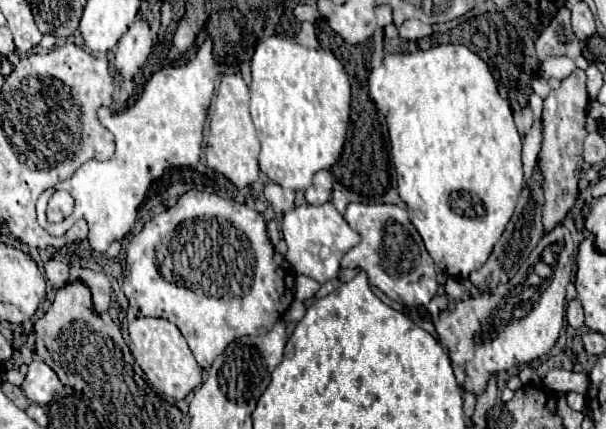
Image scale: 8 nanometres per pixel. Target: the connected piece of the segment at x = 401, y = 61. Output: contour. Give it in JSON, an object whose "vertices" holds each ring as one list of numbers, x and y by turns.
{"vertices":[[441,44,429,50,419,50,415,54,389,54,385,56,383,64,375,70,371,70,369,74,369,96,375,102,377,110,381,114,385,114,387,120,387,128,389,128,389,138,391,141,391,154,393,154,393,164,395,164,395,172,397,172,397,186,399,186,399,196,403,198,403,202,407,204,409,216,413,226,417,228,417,232,421,234,427,252,431,254,433,262,449,276,453,278,461,278,467,280,471,272,475,272,477,268,481,268,481,264,485,264,485,260,489,258,489,252,493,250,493,244,501,238,501,232,505,230,505,224,509,222,513,208,517,204,517,198,521,194,523,188,523,168,521,168,521,136,513,124,513,114,511,114,511,106,507,100,503,100,499,96,497,84,487,68,487,64,473,54,469,48,459,46,459,44]]}

